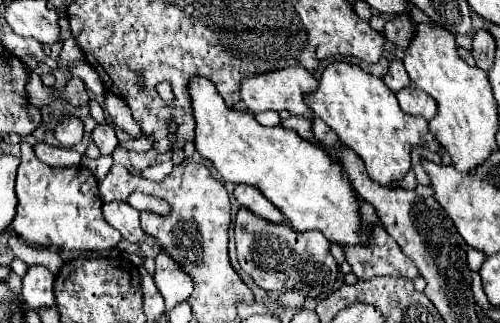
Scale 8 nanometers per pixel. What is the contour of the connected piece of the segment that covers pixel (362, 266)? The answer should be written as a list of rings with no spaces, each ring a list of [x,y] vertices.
[[[360,199],[362,205],[362,219],[374,223],[374,235],[368,247],[356,245],[356,247],[344,247],[346,261],[352,265],[352,273],[360,279],[372,279],[372,277],[406,277],[416,279],[418,269],[416,265],[402,253],[398,243],[386,233],[384,225],[380,223],[376,209],[372,209],[366,201]]]

